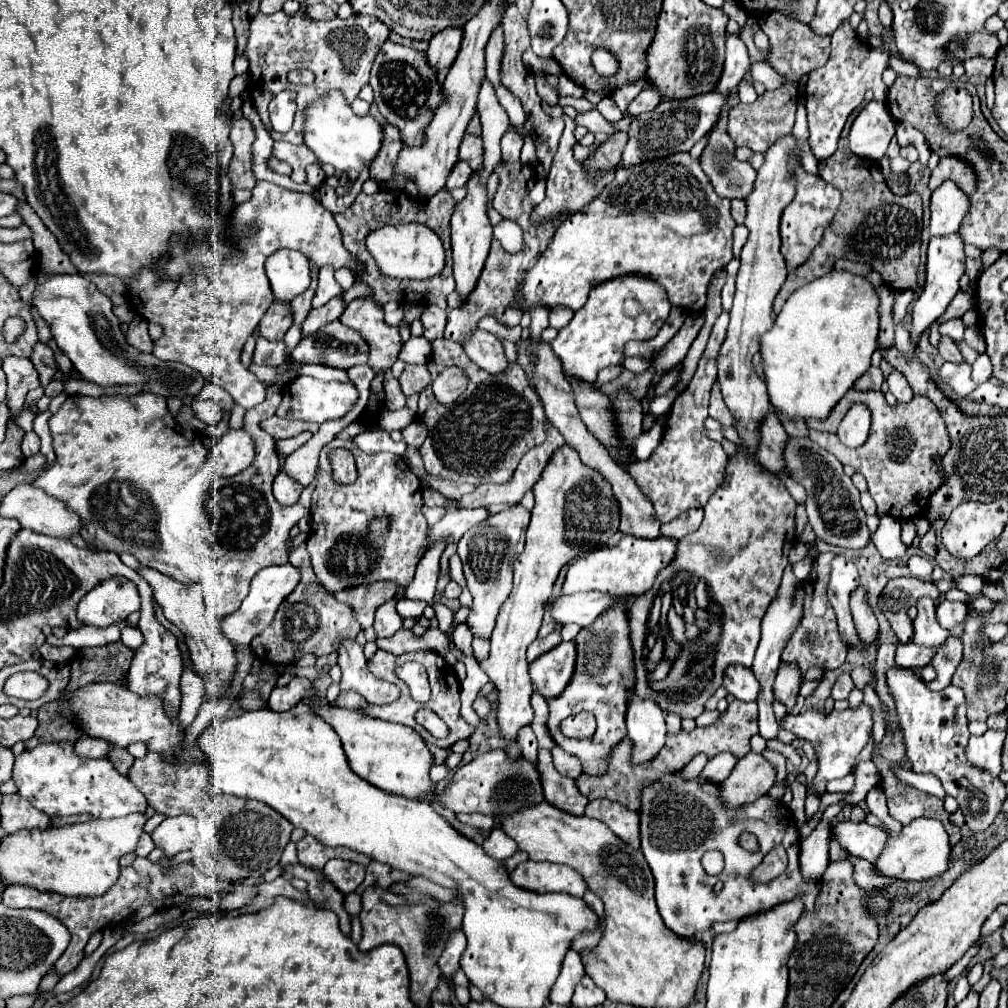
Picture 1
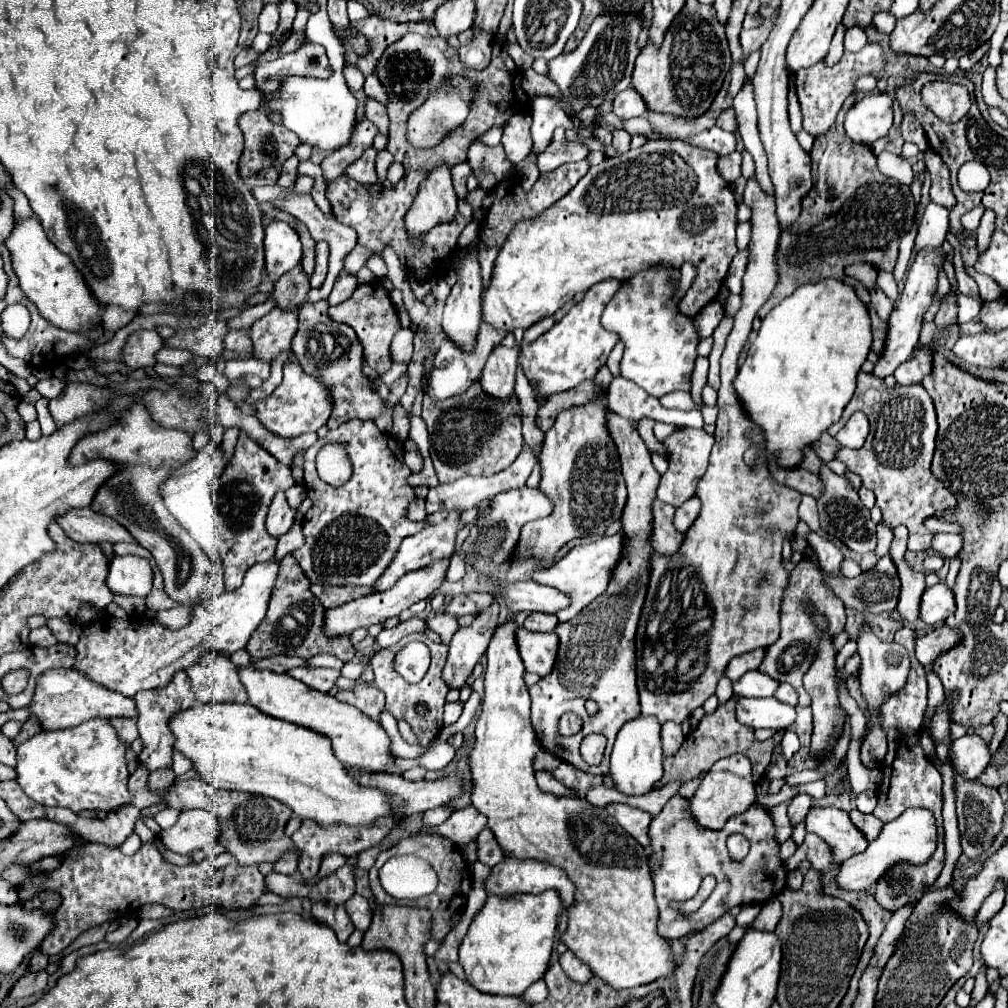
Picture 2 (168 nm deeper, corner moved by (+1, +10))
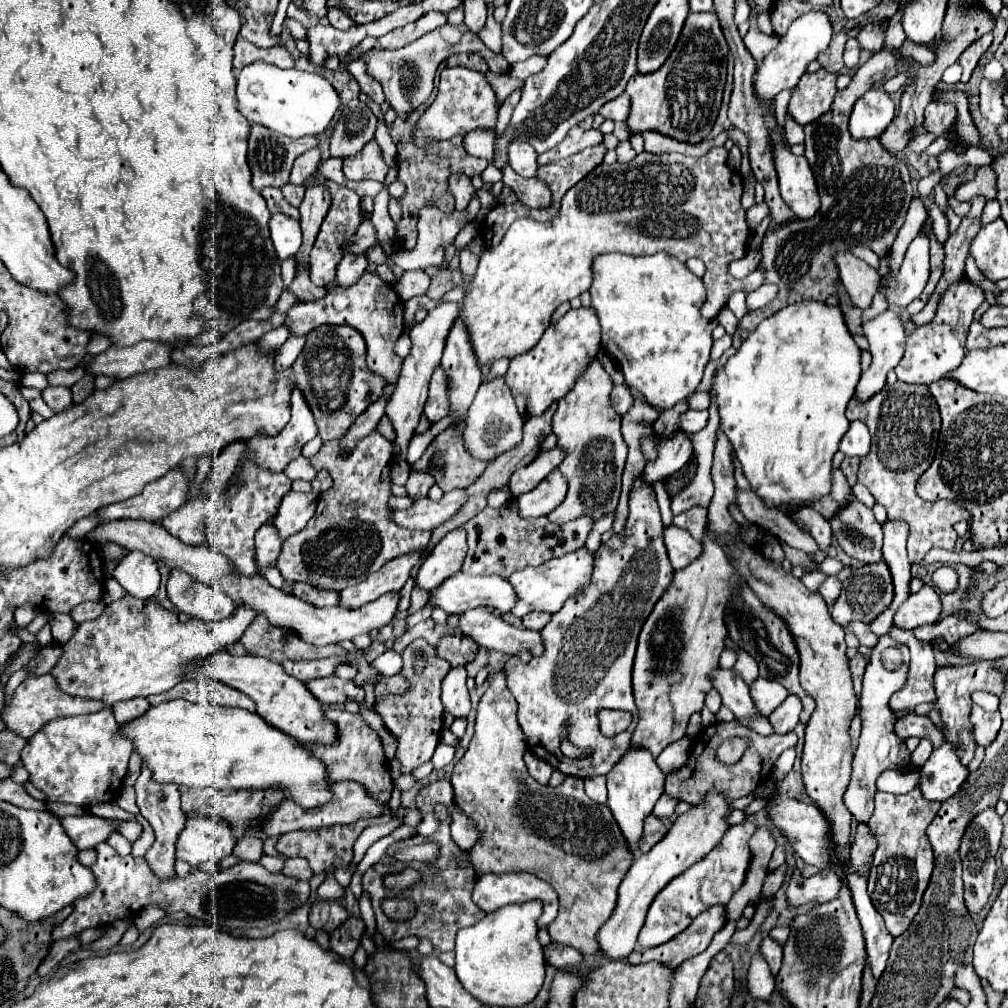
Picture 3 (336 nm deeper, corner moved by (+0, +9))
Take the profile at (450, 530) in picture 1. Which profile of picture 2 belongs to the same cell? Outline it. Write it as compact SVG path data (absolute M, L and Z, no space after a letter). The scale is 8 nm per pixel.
M437 511L437 513L429 515L427 521L431 523L431 527L423 529L421 533L417 533L417 535L413 535L413 537L407 537L407 539L401 543L399 553L395 555L395 561L391 561L391 565L387 567L387 573L383 573L383 577L379 577L379 581L375 581L375 585L371 587L373 591L385 591L385 589L389 589L401 575L405 575L405 573L409 573L409 571L415 571L415 569L421 569L421 567L427 567L427 565L431 565L433 561L451 557L453 547L455 547L455 535L457 535L457 531L459 531L459 513L457 513L457 511Z

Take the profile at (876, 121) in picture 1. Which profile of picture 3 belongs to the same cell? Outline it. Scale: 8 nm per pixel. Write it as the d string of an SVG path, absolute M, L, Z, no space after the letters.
M870 88L856 104L850 116L850 134L856 140L880 136L894 118L894 102L880 88Z

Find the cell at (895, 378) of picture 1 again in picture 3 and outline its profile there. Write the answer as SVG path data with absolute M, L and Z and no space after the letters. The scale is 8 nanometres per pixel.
M960 280L956 286L948 288L944 292L944 298L940 298L936 318L926 326L918 326L916 332L908 336L904 358L896 366L898 380L908 384L930 384L930 382L938 382L948 372L956 370L956 366L960 366L960 362L966 356L966 348L964 348L966 334L974 320L974 312L982 302L984 302L984 292L972 282Z

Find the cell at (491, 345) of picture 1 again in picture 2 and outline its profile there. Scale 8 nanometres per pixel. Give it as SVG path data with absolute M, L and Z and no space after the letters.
M501 345L491 351L479 379L481 389L487 391L489 397L495 397L497 401L507 401L507 397L513 395L517 355L519 349L507 349Z

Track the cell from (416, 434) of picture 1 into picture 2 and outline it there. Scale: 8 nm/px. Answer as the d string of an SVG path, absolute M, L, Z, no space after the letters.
M411 439L405 441L405 455L403 455L403 459L405 459L407 467L411 469L411 473L419 473L423 469L423 457L421 457L417 445Z

